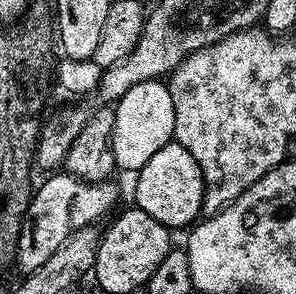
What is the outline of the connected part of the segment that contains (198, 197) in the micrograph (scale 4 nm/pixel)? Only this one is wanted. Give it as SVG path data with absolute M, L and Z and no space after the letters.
M171 141L158 149L150 157L150 161L142 165L135 178L137 178L135 206L150 213L154 221L169 229L177 229L176 227L184 226L187 228L201 218L204 211L204 178L198 167L198 161L190 157L190 153L181 143Z

